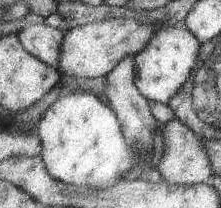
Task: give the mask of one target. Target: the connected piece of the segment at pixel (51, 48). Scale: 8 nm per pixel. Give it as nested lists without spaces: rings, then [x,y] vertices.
[[[29,24],[17,34],[29,53],[35,54],[35,57],[42,59],[47,65],[58,68],[66,32],[46,24]]]

